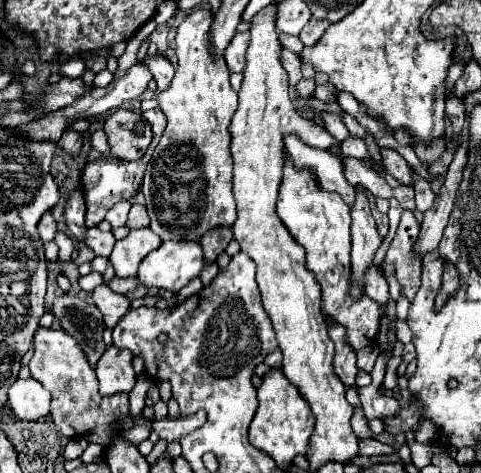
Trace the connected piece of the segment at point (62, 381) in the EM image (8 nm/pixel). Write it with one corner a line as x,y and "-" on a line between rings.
39,327
33,337
35,355
29,363
31,377
41,381
45,389
51,391
51,419
59,431
67,437
85,435
95,425
109,425
121,417
129,415
129,397
127,395
109,395
101,397
97,389
97,377
93,367
87,363
87,357
81,353
77,341
69,337
63,329
45,329

